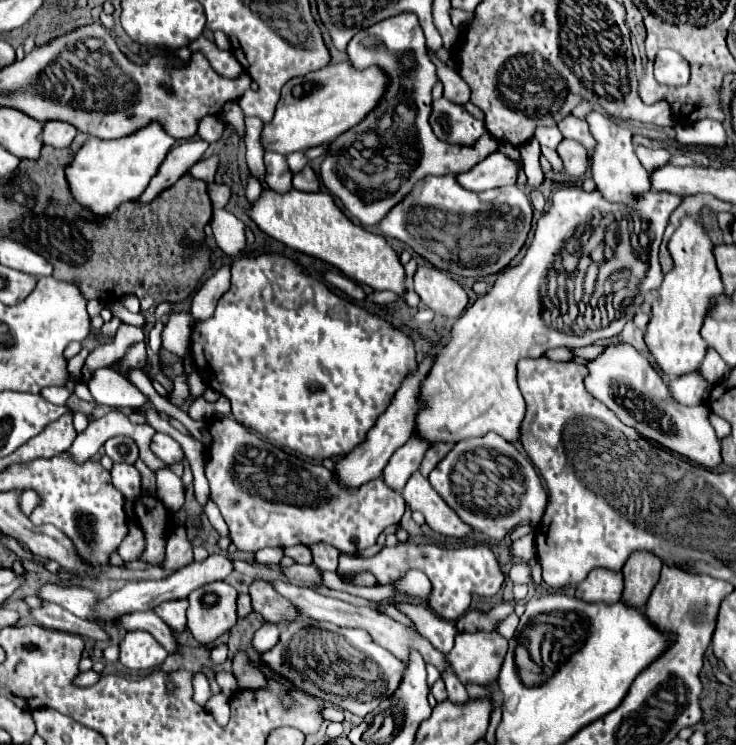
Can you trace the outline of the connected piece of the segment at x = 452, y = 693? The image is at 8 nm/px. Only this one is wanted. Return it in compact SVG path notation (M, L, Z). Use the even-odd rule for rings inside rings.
M449 668L441 674L441 678L443 678L443 682L445 682L445 686L447 686L447 692L449 692L449 700L453 700L453 702L457 702L457 704L463 704L463 702L467 702L467 690L465 690L465 686L459 682L459 678L455 676L455 672L451 672Z

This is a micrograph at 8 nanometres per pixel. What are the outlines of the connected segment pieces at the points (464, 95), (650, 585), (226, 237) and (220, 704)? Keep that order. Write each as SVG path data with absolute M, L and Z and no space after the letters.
M428 49L428 54L437 67L437 76L445 86L445 98L455 102L455 104L467 104L469 102L469 86L461 80L457 72L453 72L450 67L441 62L436 53Z
M633 552L623 566L625 590L623 602L631 606L645 606L651 590L655 588L661 572L661 558L651 552Z
M215 210L211 220L213 236L217 246L229 257L237 256L245 250L245 226L227 210Z
M215 694L215 696L205 704L205 708L215 716L215 720L217 720L221 726L225 726L225 724L229 722L229 702L227 702L227 698L225 698L223 694Z

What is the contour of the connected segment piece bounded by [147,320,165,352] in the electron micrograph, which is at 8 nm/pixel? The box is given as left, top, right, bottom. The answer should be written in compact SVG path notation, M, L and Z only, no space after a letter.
M159 320L155 326L153 326L153 330L149 332L149 338L147 338L147 346L151 348L151 350L155 350L155 352L159 352L159 344L161 344L161 330L163 330L163 322Z

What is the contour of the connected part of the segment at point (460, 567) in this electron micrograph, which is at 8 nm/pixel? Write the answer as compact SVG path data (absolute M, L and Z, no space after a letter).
M399 542L397 546L385 546L378 554L370 558L355 558L351 554L339 556L339 568L337 574L343 578L347 574L357 574L362 571L370 571L378 580L380 586L391 584L405 576L409 570L421 570L431 580L431 594L427 598L429 608L443 620L455 622L471 604L471 596L493 596L499 592L503 584L503 572L499 566L497 556L489 546L475 544L475 546L463 546L463 548L437 548L433 544L415 544L415 542Z

